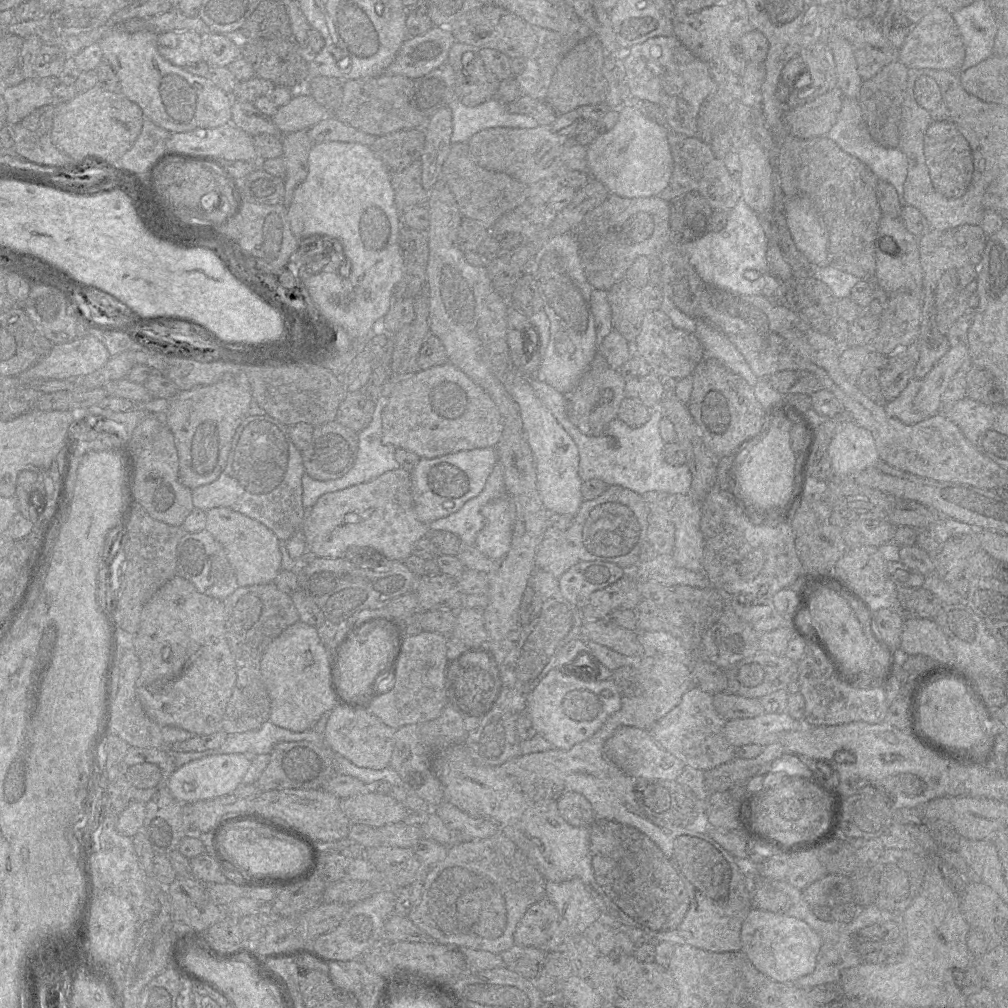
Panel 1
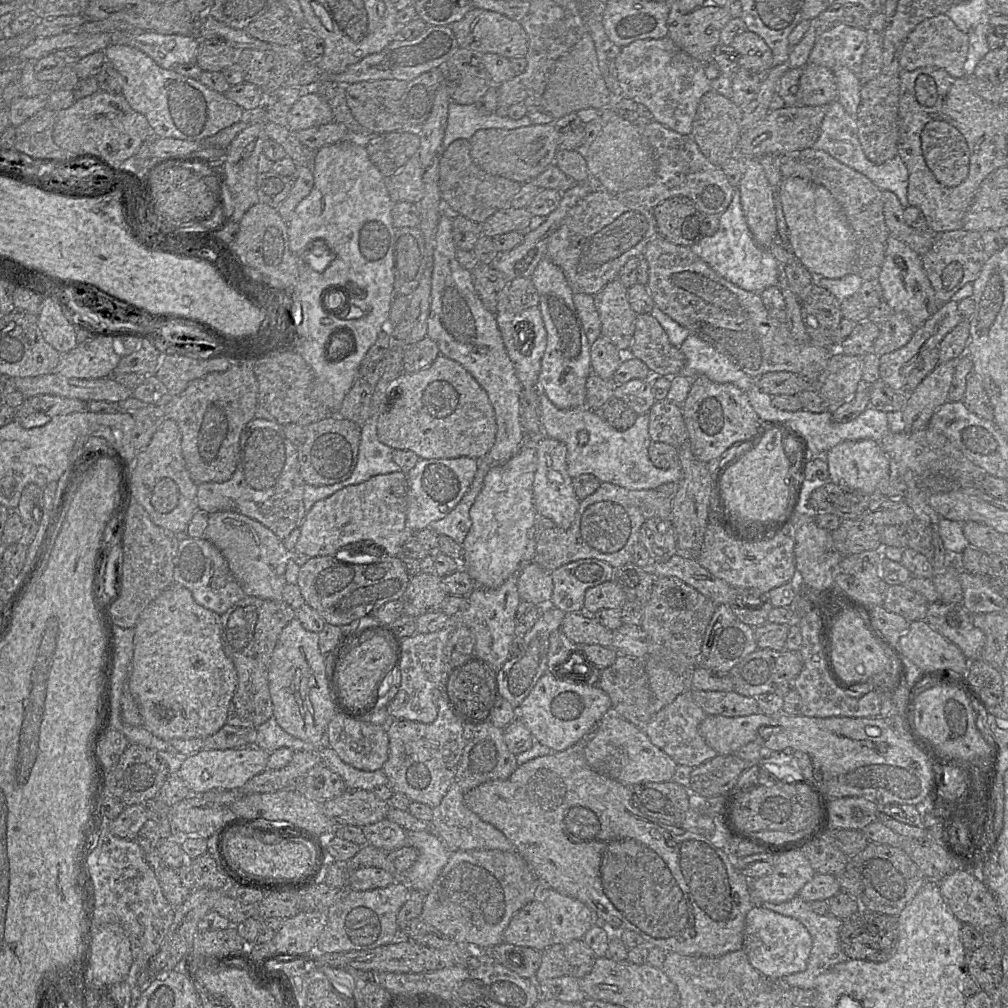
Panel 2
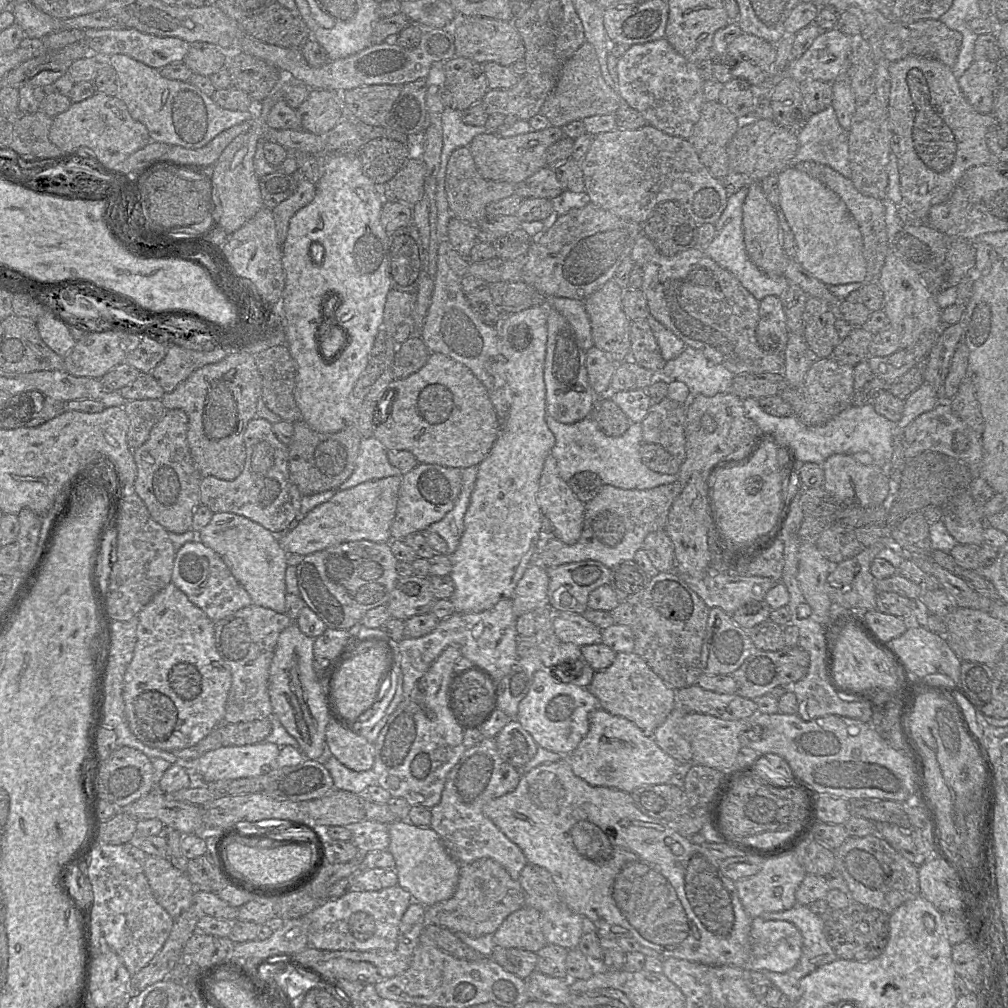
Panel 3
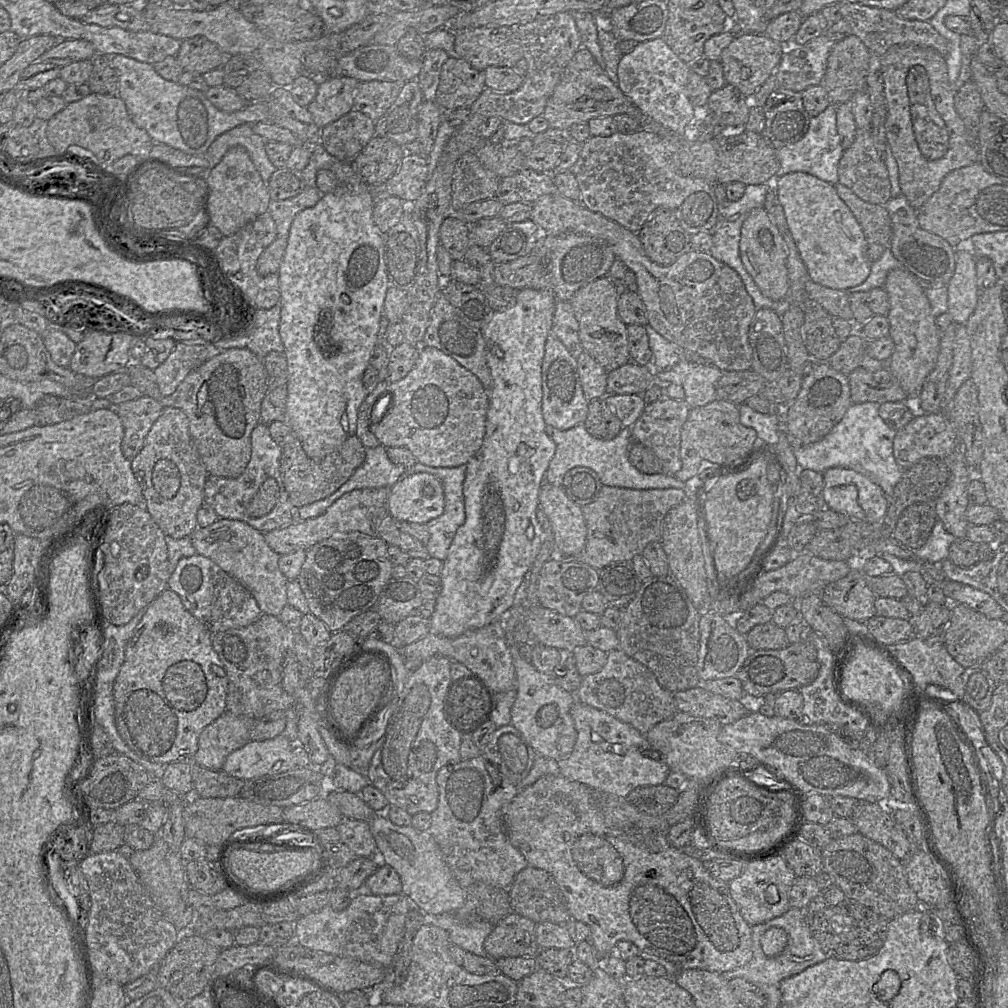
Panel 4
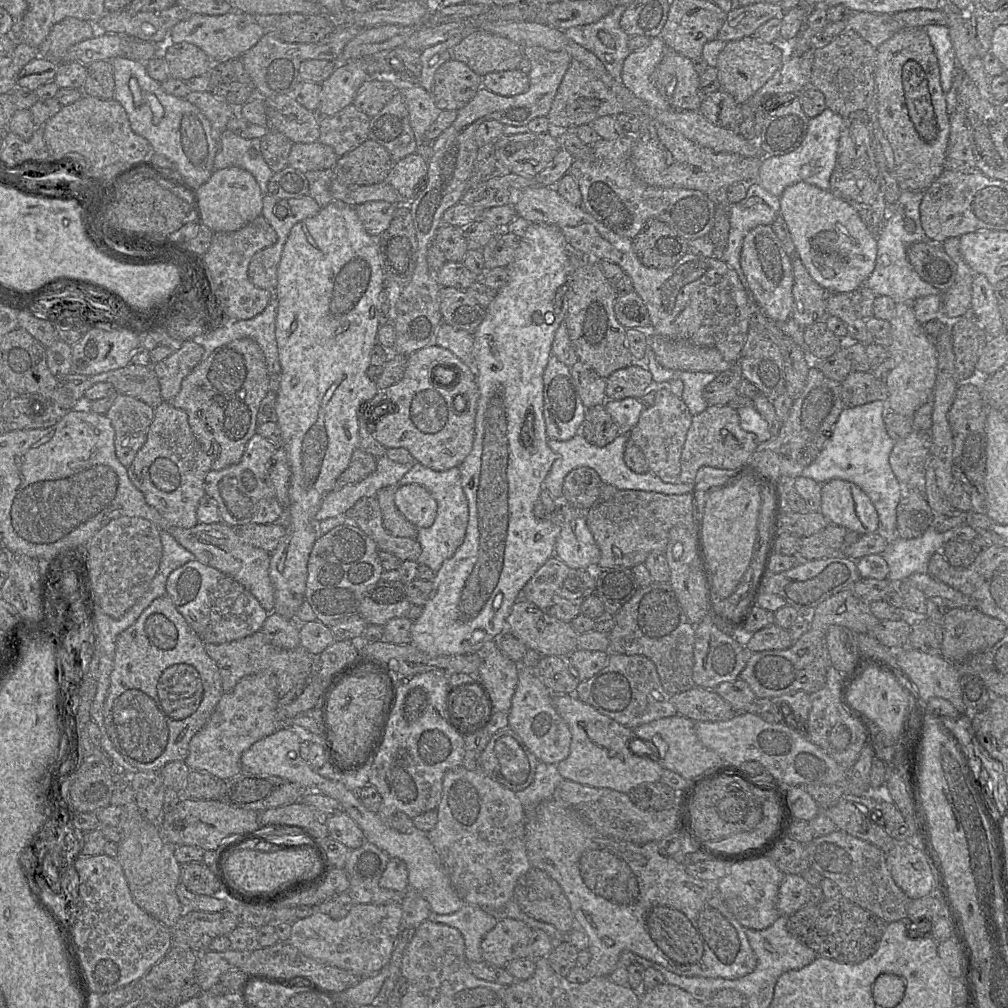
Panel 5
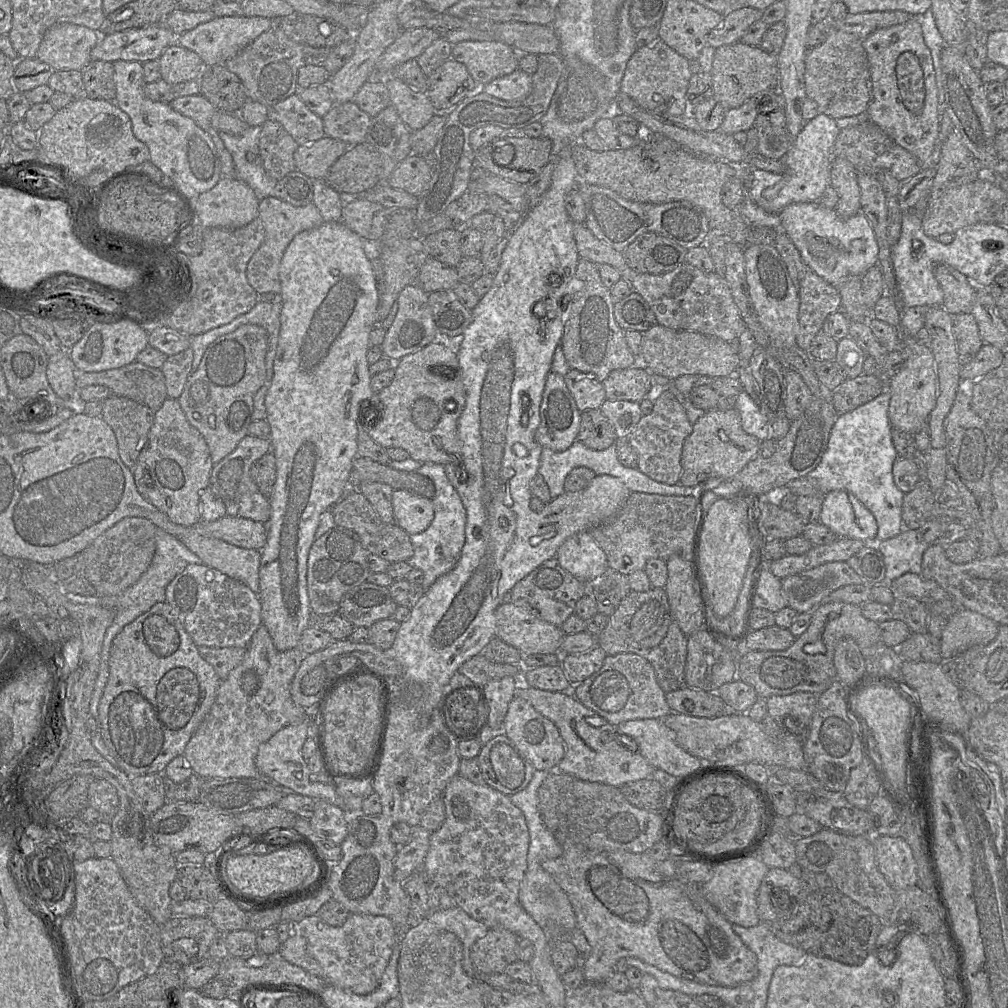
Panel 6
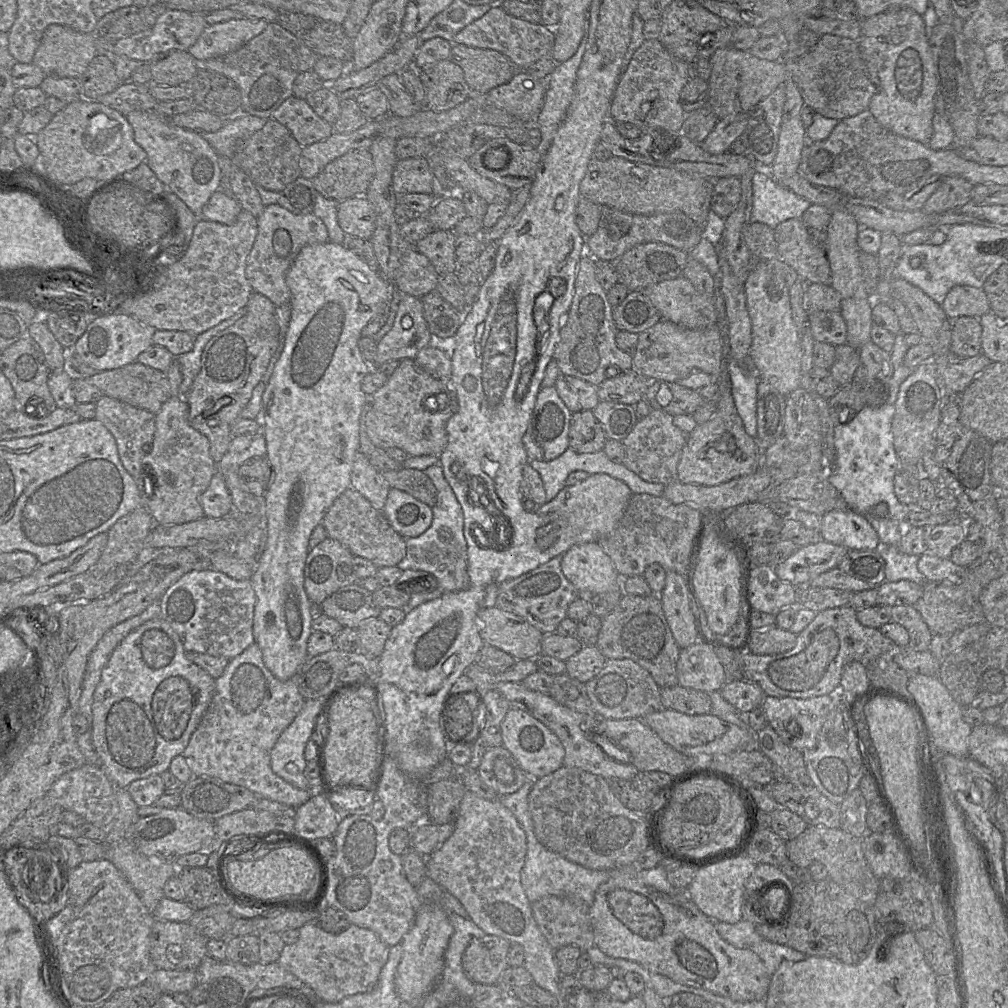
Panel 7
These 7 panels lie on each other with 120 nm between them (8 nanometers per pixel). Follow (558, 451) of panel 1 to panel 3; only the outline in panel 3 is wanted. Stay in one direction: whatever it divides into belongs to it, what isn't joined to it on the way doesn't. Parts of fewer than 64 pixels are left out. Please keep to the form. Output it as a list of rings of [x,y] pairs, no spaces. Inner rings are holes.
[[[550,454],[544,462],[537,492],[537,502],[541,513],[553,524],[553,536],[567,545],[575,544],[582,532],[584,519],[584,505],[566,481],[558,474],[556,459]]]

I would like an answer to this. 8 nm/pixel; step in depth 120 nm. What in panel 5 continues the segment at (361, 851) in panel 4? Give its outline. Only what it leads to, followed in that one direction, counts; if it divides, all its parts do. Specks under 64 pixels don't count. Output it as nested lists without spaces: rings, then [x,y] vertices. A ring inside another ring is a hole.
[[[344,811],[324,816],[330,838],[341,842],[349,850],[359,848],[364,842],[364,834],[356,822]]]

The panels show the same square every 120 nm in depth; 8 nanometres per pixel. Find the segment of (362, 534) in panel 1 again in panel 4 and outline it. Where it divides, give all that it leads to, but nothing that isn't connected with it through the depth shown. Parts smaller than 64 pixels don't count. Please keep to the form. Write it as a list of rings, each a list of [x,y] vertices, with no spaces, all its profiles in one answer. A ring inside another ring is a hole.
[[[391,488],[353,490],[341,496],[322,515],[316,518],[292,522],[287,527],[265,533],[265,541],[274,552],[279,555],[284,555],[300,549],[308,550],[315,544],[337,535],[360,532],[368,536],[377,536],[375,535],[370,519],[370,509],[372,507],[386,506],[390,489]]]

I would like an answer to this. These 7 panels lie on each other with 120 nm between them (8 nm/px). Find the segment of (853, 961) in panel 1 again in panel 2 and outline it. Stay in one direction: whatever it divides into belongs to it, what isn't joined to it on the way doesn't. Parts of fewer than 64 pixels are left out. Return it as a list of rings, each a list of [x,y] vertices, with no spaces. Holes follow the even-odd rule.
[[[799,896],[781,902],[781,903],[769,903],[764,902],[761,904],[762,907],[769,910],[775,911],[781,915],[789,916],[795,918],[807,929],[812,939],[812,948],[808,958],[806,968],[801,972],[796,972],[784,976],[782,979],[790,986],[799,987],[799,988],[813,988],[816,978],[833,967],[838,963],[847,961],[849,958],[842,951],[839,944],[839,932],[842,927],[843,920],[836,918],[832,915],[821,916],[816,914],[809,905],[809,902],[805,902]]]

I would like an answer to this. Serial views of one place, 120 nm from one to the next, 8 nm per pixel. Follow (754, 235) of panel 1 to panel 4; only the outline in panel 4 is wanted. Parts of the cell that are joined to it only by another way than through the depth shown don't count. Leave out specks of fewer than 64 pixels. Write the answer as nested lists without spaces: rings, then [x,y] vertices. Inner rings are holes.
[[[757,184],[757,185],[746,185],[743,196],[737,201],[725,202],[718,216],[718,220],[715,228],[712,231],[713,245],[709,251],[709,254],[718,261],[726,264],[727,266],[734,269],[741,277],[748,294],[754,301],[756,310],[759,309],[771,309],[780,317],[789,309],[791,303],[785,297],[782,300],[772,300],[766,297],[754,282],[752,276],[745,269],[742,259],[740,257],[740,240],[741,240],[741,229],[743,222],[748,217],[749,213],[755,208],[764,207],[767,192],[770,188],[770,184]]]

